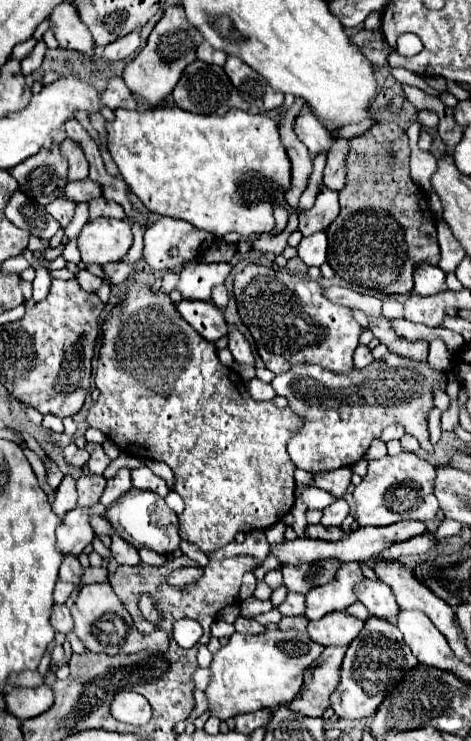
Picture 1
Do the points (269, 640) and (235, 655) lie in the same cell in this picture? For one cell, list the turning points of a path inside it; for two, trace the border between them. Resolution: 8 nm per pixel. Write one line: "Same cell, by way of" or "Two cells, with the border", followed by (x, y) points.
Same cell, by way of (252, 647)

